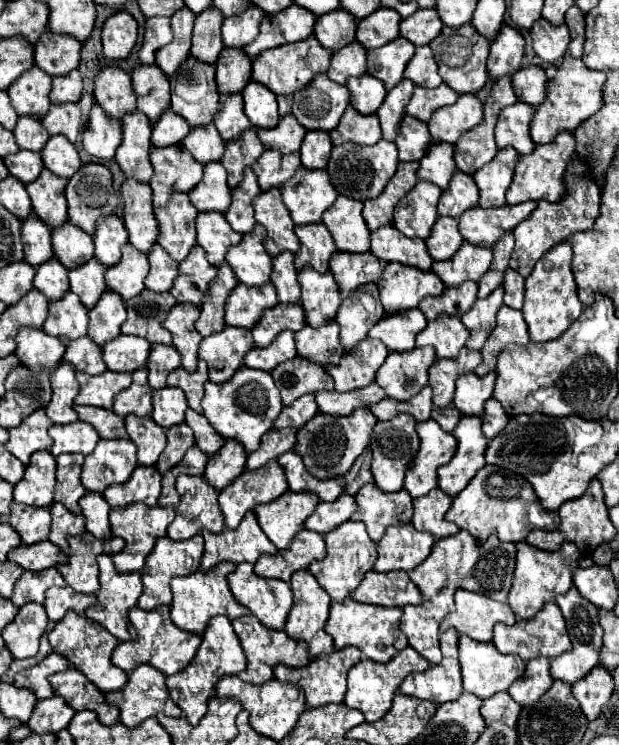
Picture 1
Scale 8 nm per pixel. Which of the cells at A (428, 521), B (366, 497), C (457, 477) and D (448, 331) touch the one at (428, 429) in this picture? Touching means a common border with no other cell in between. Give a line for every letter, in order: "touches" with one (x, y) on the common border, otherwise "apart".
A: touches (425, 494)
B: touches (408, 493)
C: touches (449, 460)
D: apart

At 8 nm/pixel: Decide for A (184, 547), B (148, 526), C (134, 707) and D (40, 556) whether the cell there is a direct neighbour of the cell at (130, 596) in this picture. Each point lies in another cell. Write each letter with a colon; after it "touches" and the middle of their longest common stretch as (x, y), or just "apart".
A: touches (142, 587)
B: touches (120, 571)
C: apart
D: apart

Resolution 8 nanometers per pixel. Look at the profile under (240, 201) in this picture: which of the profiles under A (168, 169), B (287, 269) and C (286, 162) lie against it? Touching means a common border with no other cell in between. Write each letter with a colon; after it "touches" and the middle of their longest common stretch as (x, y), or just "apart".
A: apart
B: apart
C: touches (256, 179)

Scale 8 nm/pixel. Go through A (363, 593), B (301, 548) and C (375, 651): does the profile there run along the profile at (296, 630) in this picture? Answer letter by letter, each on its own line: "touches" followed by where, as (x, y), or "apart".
A: apart
B: touches (296, 571)
C: touches (325, 626)

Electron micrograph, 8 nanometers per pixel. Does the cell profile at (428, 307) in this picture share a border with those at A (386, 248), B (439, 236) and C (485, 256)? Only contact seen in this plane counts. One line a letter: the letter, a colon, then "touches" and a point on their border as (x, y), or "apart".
A: apart
B: apart
C: touches (462, 282)

